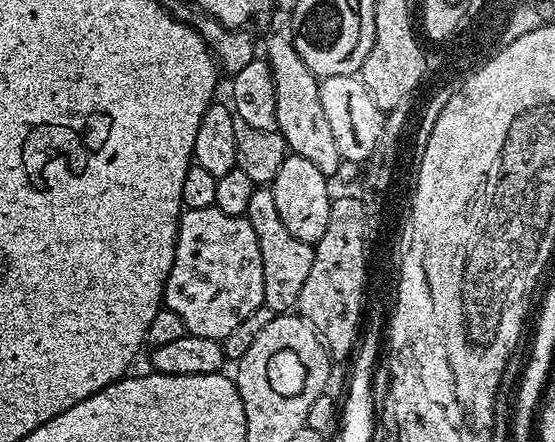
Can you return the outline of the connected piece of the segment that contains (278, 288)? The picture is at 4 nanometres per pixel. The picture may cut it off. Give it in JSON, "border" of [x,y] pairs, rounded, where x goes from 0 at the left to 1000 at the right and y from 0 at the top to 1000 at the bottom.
{"border":[[[486,425],[459,428],[441,489],[449,507],[456,507],[456,525],[463,525],[463,554],[470,561],[470,606],[477,615],[474,690],[495,713],[526,708],[537,695],[542,652],[557,627],[557,606],[564,606],[566,554],[535,543],[535,534],[514,516],[514,498],[506,498],[506,480],[499,480],[499,452],[492,452]]]}

